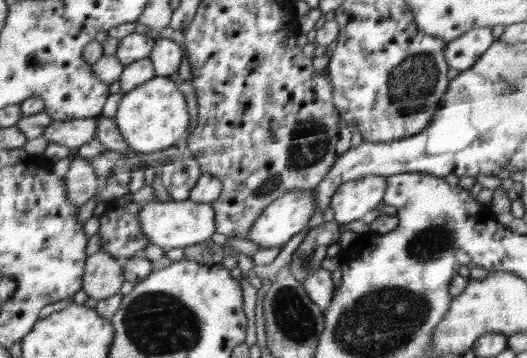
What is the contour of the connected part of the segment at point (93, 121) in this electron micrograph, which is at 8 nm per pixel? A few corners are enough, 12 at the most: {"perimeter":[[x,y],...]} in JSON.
{"perimeter":[[98,117],[53,121],[49,143],[71,150],[95,140]]}

